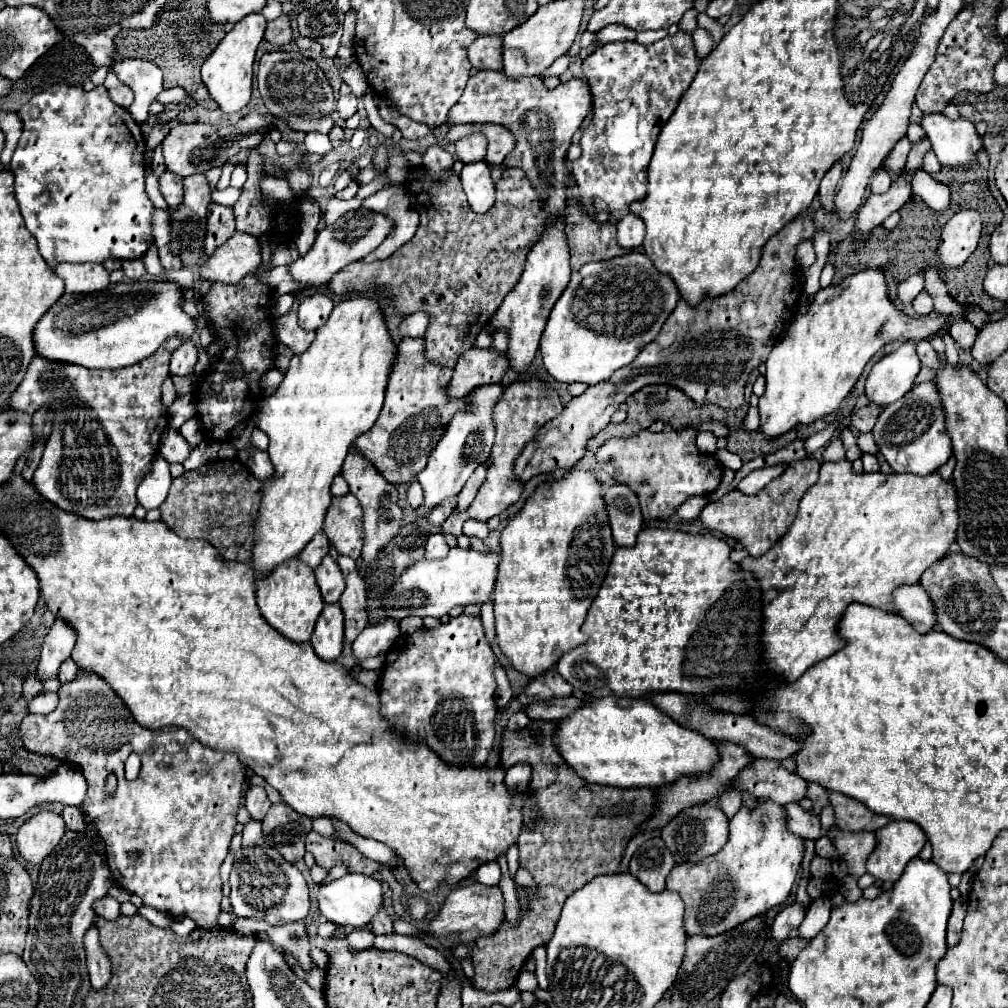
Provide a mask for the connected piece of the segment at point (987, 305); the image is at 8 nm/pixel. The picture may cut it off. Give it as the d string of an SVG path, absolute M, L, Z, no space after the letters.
M989 234L981 236L981 242L975 254L959 268L949 268L943 272L949 296L959 304L979 304L987 312L997 312L1003 308L1003 302L991 300L983 290L983 278L989 262Z

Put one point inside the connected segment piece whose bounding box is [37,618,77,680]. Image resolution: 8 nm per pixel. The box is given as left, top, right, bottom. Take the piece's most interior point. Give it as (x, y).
(57, 646)

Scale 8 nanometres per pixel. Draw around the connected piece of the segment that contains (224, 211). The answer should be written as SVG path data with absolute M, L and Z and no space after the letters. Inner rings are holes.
M211 204L211 212L207 216L207 234L205 234L205 244L203 244L205 254L211 256L211 252L215 252L219 244L225 244L233 232L235 232L233 208Z

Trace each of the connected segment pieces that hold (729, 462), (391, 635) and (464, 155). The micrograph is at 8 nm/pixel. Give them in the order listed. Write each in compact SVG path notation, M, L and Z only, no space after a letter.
M717 450L717 454L715 454L715 458L725 466L725 468L731 468L733 472L737 472L739 468L741 468L741 458L737 456L737 454L733 454L733 452L729 452L729 450Z
M385 618L361 632L361 636L353 642L353 654L357 660L365 660L369 656L377 656L379 652L387 652L399 634L399 624L393 618Z
M483 132L467 134L461 140L457 140L457 144L455 144L455 154L465 164L485 160L485 152L487 152L487 138Z

